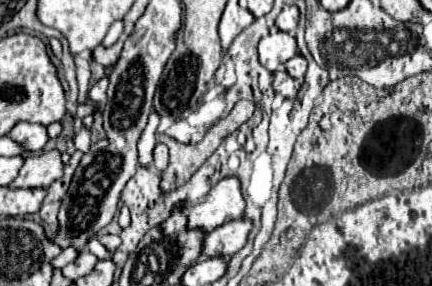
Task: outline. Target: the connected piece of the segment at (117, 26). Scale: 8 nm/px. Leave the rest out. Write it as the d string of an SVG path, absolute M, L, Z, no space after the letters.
M117 20L117 22L111 24L111 28L109 28L109 32L107 32L105 40L103 40L103 46L115 44L115 40L117 40L121 34L123 34L123 20Z

